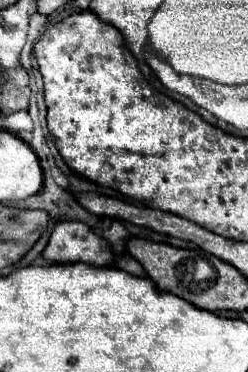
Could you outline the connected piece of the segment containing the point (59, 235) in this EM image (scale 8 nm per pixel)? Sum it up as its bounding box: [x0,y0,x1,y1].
[43,222,111,266]

